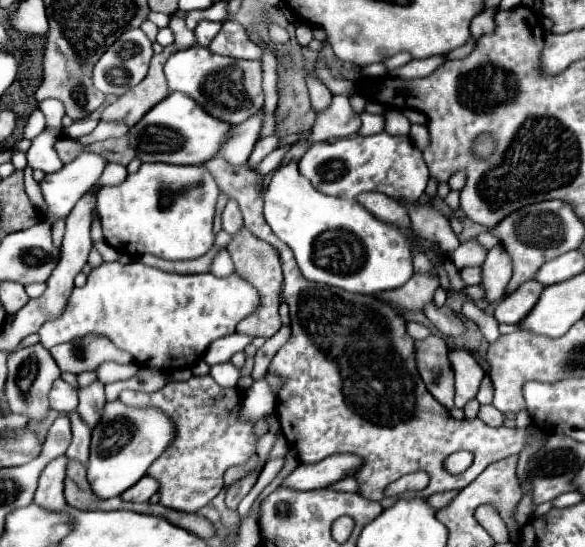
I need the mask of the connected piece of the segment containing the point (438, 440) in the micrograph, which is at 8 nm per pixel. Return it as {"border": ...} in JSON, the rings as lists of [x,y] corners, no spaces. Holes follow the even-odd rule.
{"border":[[[213,157],[205,161],[205,167],[209,169],[209,173],[213,173],[219,189],[223,193],[229,193],[239,203],[245,227],[255,237],[271,243],[281,253],[281,267],[285,275],[283,299],[289,305],[291,339],[273,357],[269,365],[269,373],[279,375],[283,379],[283,385],[277,395],[277,419],[281,423],[281,433],[285,435],[287,443],[295,449],[297,459],[301,463],[317,463],[335,453],[353,453],[361,457],[363,465],[353,475],[355,481],[359,483],[359,495],[369,501],[373,499],[381,503],[383,509],[389,509],[391,505],[397,503],[399,497],[385,499],[383,489],[407,473],[425,471],[429,475],[429,485],[423,491],[413,493],[413,497],[427,499],[433,493],[467,487],[493,461],[499,461],[513,453],[521,453],[521,449],[525,449],[529,441],[541,441],[543,433],[539,429],[489,427],[479,417],[463,419],[463,421],[453,419],[451,413],[439,401],[435,401],[433,395],[425,389],[425,383],[421,381],[415,367],[413,339],[407,335],[405,319],[397,313],[397,309],[383,305],[369,295],[355,295],[337,287],[327,287],[307,281],[295,263],[293,251],[269,229],[263,217],[263,187],[259,175],[251,171],[247,165],[233,167],[227,161],[221,161],[221,157]],[[379,417],[407,417],[407,419],[401,419],[397,423],[379,423]],[[461,449],[473,453],[473,463],[467,471],[459,475],[451,475],[443,463],[451,453]]]}

